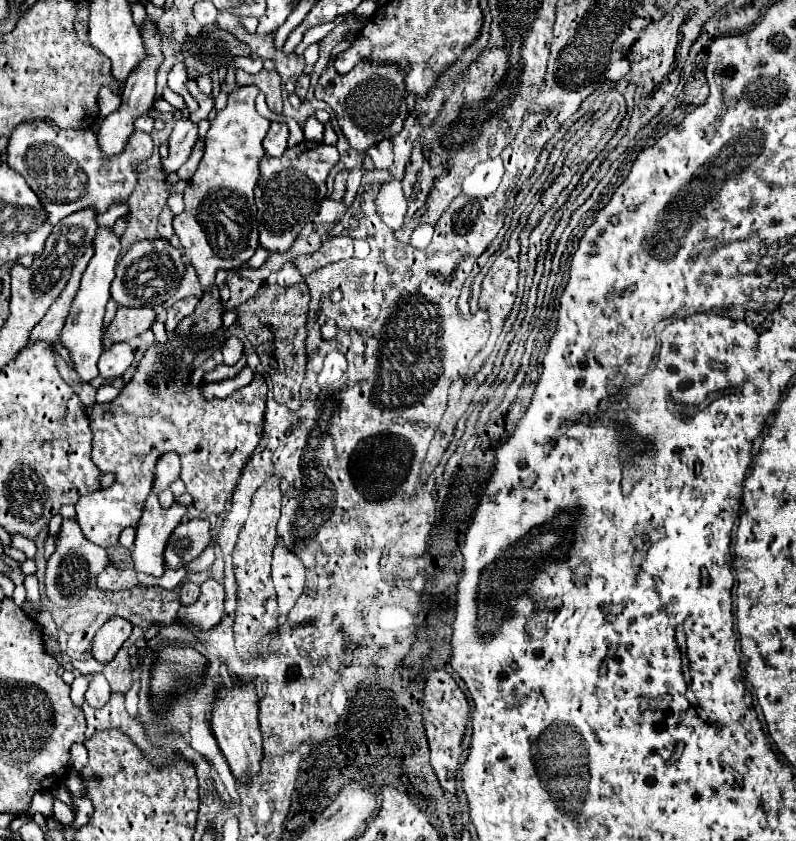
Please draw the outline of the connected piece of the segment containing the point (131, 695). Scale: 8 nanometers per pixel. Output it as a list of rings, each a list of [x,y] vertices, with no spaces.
[[[135,682],[131,690],[125,694],[125,708],[131,716],[137,716],[137,690],[139,690],[139,682]]]

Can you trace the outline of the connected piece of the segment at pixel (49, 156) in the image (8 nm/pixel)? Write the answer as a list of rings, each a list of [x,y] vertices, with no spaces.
[[[39,120],[33,124],[23,124],[19,128],[15,128],[15,132],[9,138],[7,144],[7,164],[11,170],[19,172],[25,182],[29,184],[29,188],[39,196],[43,208],[47,210],[47,218],[51,224],[61,222],[65,216],[83,210],[83,208],[95,208],[99,214],[105,212],[111,204],[127,200],[129,194],[135,188],[137,176],[135,176],[135,168],[145,162],[153,152],[153,140],[149,134],[135,130],[135,134],[131,136],[131,140],[127,142],[125,150],[121,154],[117,154],[115,158],[107,158],[101,154],[99,144],[97,144],[97,136],[93,130],[59,130],[57,126],[53,126],[47,120]]]

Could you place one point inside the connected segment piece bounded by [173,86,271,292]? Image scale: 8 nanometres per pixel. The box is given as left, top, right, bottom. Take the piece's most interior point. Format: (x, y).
(219, 230)

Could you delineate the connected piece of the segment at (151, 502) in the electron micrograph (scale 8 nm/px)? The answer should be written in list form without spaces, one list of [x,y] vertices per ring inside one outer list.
[[[151,492],[143,516],[137,526],[137,538],[133,544],[133,562],[137,572],[163,576],[165,572],[165,546],[171,536],[171,532],[181,524],[181,518],[185,516],[187,508],[173,504],[169,510],[163,510],[159,506],[157,494]]]

